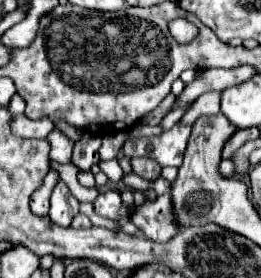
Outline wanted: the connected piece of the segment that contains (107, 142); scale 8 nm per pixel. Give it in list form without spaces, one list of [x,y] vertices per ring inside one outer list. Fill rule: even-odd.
[[[114,132],[114,134],[102,136],[102,144],[99,149],[100,160],[112,160],[118,154],[122,142],[124,142],[124,134],[122,132]]]

